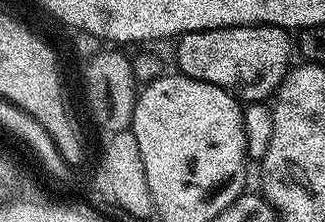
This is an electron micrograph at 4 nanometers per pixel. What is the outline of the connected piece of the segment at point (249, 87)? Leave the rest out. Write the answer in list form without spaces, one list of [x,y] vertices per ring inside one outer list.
[[[270,24],[185,32],[175,40],[176,71],[199,82],[211,82],[211,86],[227,90],[238,101],[265,102],[276,93],[277,87],[289,73],[289,59],[295,56],[295,44],[289,36],[286,29]]]

